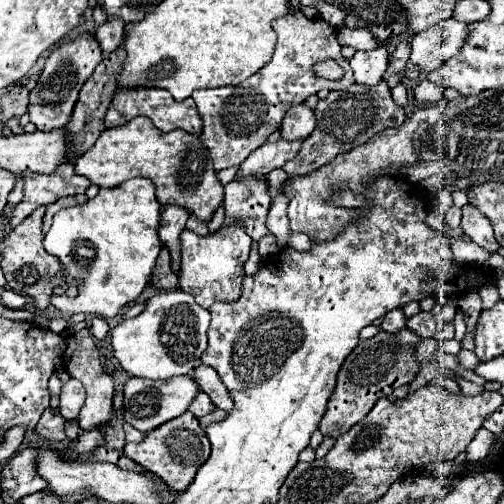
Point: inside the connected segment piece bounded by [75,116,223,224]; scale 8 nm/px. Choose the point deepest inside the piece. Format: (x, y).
(177, 164)

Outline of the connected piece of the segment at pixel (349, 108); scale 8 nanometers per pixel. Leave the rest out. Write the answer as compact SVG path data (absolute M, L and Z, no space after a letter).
M381 80L381 84L377 86L351 86L349 92L331 92L325 100L319 100L315 108L315 118L317 126L313 136L309 136L309 140L301 144L297 156L283 166L289 178L305 176L329 164L337 154L365 144L377 132L399 128L405 122L405 110L393 102L391 88L385 84L385 80Z

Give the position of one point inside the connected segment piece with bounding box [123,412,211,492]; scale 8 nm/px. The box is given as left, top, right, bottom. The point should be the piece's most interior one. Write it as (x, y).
(174, 452)

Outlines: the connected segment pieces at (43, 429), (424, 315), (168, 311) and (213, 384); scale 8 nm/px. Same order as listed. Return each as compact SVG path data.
M47 408L41 414L41 418L35 426L35 432L49 442L61 442L61 440L65 440L65 418L59 414L59 410Z
M419 312L407 320L407 328L411 332L415 332L419 338L433 338L437 334L439 326L441 324L435 320L435 316L431 312Z
M161 290L147 300L145 310L131 320L123 320L111 330L113 354L121 368L139 378L167 380L173 376L191 374L201 364L201 354L207 348L207 328L211 314L201 308L191 294L177 290Z
M205 364L197 366L193 370L193 380L199 384L199 388L211 398L211 402L217 408L221 408L221 410L227 412L233 406L233 400L229 400L229 394L225 392L225 388L221 384L219 374L211 366L205 366Z

